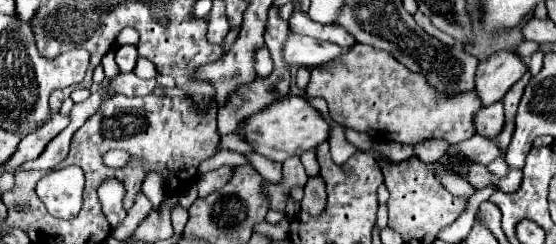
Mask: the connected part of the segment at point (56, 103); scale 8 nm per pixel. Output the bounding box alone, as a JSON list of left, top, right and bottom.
[50,86,78,116]

